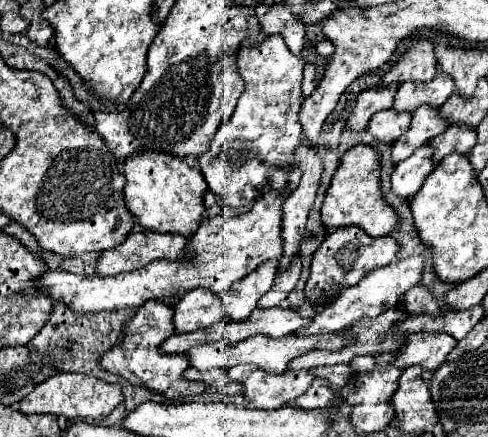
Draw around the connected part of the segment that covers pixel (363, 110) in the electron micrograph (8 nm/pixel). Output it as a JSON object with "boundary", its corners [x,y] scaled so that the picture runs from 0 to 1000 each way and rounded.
{"boundary":[[[768,195],[760,204],[740,208],[732,217],[732,240],[711,272],[711,291],[719,291],[723,300],[752,295],[756,272],[773,254],[805,245],[805,217],[809,213],[814,213],[814,199],[781,199],[781,195]]]}

